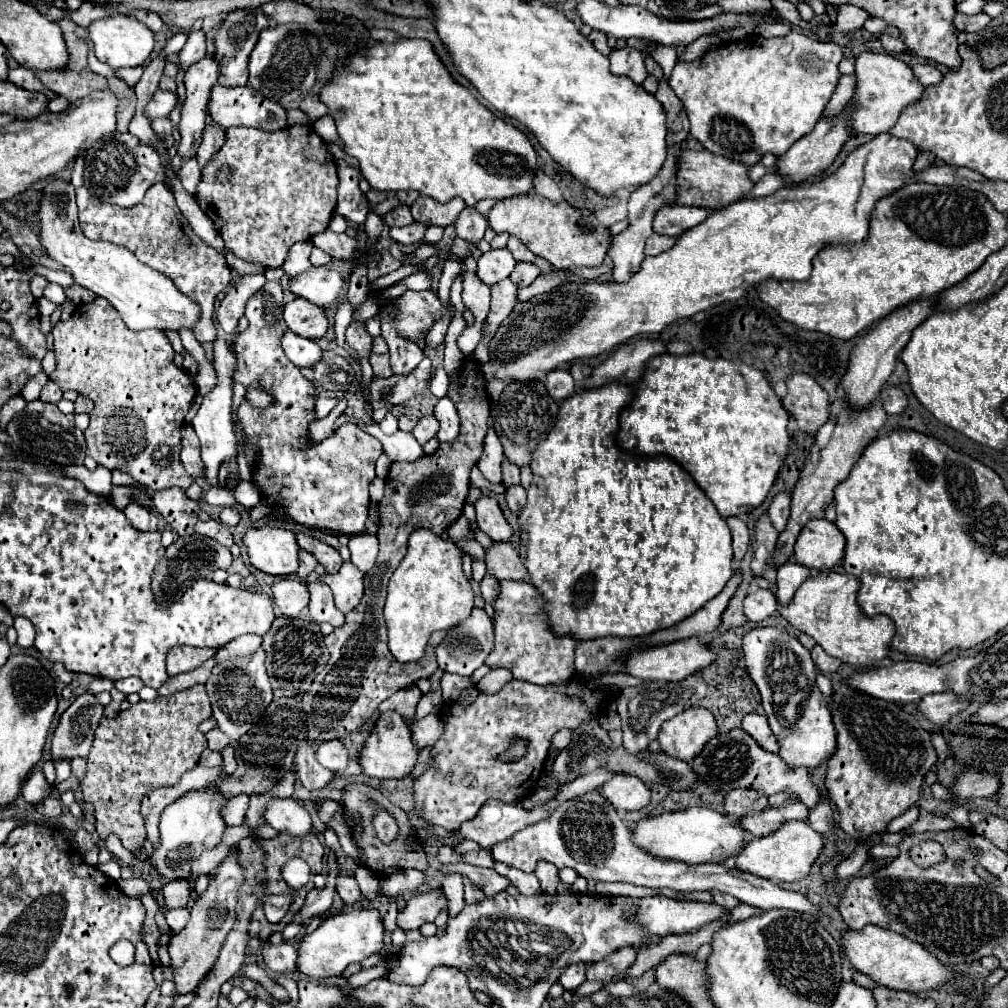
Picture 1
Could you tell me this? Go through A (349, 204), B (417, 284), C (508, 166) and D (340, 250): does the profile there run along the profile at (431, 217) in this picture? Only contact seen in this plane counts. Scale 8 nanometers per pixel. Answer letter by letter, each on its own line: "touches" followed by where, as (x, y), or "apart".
A: apart
B: apart
C: touches (445, 201)
D: apart

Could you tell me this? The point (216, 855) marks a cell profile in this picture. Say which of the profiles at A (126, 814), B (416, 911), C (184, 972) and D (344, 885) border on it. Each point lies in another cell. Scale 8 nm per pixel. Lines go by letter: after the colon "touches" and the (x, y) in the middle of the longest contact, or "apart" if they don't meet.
A: apart
B: apart
C: touches (220, 862)
D: apart

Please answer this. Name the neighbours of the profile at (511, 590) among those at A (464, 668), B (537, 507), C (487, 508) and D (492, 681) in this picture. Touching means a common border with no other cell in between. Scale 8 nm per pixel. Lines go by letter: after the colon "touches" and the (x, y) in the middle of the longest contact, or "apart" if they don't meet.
A: touches (494, 641)
B: touches (548, 616)
C: apart
D: touches (505, 668)

